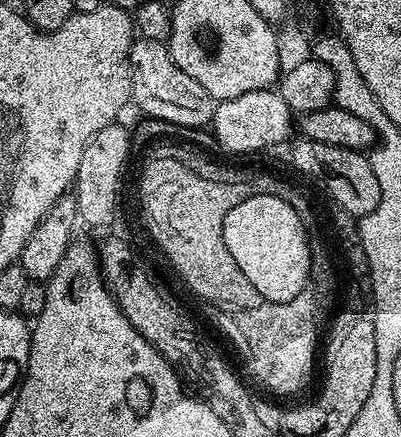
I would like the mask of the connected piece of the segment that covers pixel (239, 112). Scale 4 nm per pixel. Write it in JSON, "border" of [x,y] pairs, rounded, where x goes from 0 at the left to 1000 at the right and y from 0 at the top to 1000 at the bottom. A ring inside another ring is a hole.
{"border":[[[668,204],[601,213],[601,222],[559,227],[539,243],[531,293],[536,318],[579,357],[623,357],[623,346],[656,346],[706,327],[731,300],[731,256],[696,220],[693,206]]]}

